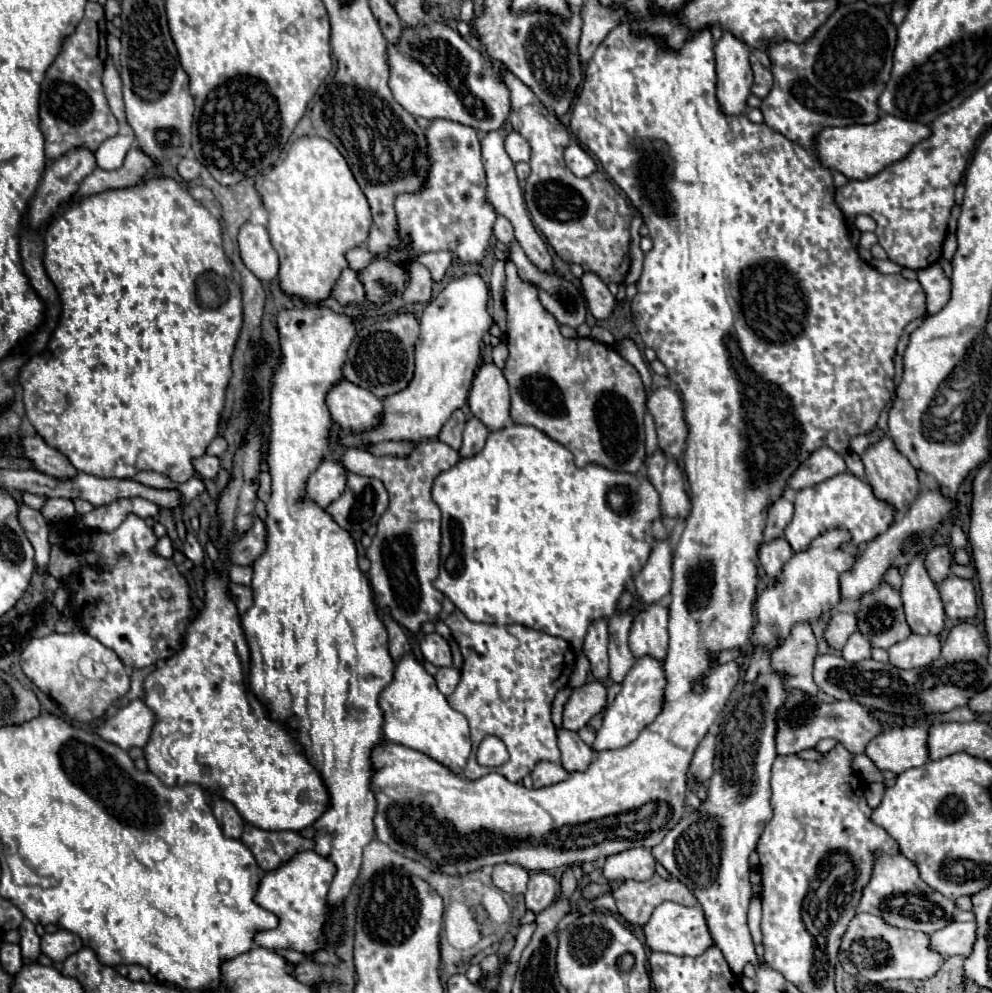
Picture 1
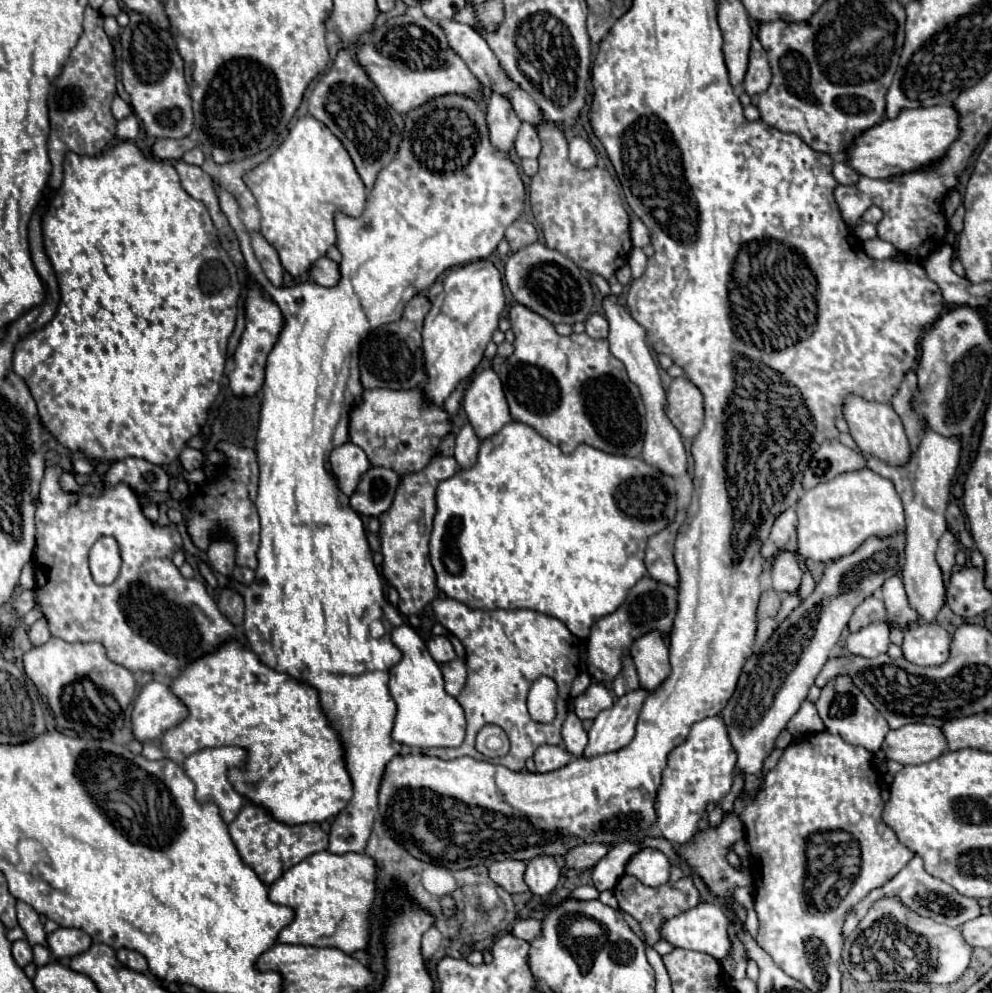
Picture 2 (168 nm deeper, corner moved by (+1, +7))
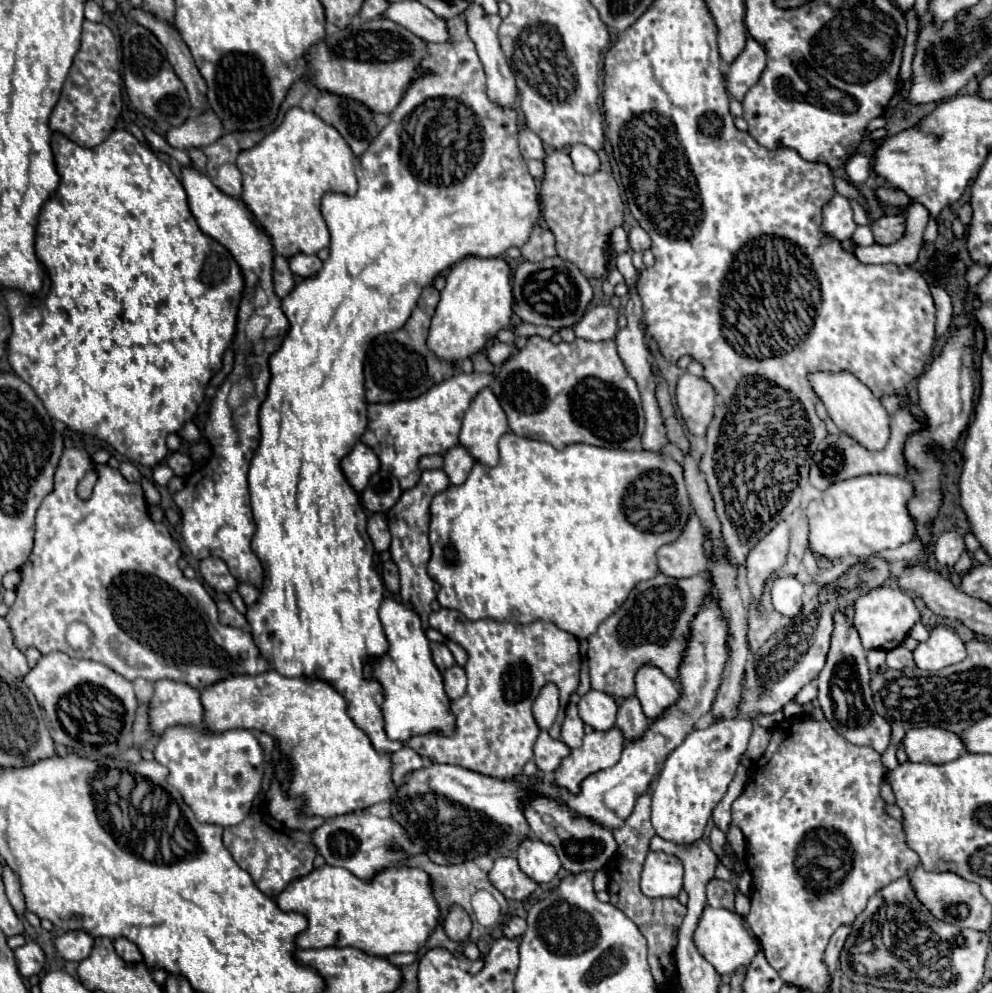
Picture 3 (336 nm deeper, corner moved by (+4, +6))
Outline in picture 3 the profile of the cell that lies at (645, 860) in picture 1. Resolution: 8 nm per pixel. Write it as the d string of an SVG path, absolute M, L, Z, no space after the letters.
M650 852L644 862L640 888L648 898L678 898L682 890L684 868L676 856Z

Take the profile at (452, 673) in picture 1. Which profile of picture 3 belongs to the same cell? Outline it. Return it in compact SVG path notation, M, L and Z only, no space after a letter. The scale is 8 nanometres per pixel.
M452 666L444 672L444 690L450 700L456 700L466 690L466 672L460 666Z

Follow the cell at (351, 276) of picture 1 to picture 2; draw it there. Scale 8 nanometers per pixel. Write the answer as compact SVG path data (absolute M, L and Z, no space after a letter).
M321 257L313 267L311 267L311 277L315 283L323 285L323 287L335 287L341 273L339 273L339 267L335 261L331 261L329 257Z

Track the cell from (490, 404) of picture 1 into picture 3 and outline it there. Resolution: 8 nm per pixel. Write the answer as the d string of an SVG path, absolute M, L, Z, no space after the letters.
M484 388L462 420L460 446L484 466L498 464L498 440L508 432L508 422L502 406L490 388Z

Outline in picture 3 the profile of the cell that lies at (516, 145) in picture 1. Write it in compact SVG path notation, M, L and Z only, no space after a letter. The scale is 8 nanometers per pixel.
M528 126L520 132L520 152L522 152L524 160L530 160L530 158L544 160L544 156L546 156L542 140L540 140L538 134L534 134Z

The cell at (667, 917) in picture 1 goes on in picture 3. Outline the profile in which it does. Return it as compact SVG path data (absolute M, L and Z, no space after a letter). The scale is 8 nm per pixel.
M710 906L704 908L704 918L700 918L700 926L696 930L696 946L720 976L724 974L732 976L738 968L750 966L754 956L762 950L752 930L748 930L742 924L742 916L738 912L724 910L724 908L710 908Z

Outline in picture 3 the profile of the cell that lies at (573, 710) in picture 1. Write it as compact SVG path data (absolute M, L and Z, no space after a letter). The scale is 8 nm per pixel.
M590 690L588 694L584 694L580 698L578 704L580 710L580 718L592 726L594 730L600 732L608 732L610 728L614 728L616 724L616 712L618 712L618 704L612 696L608 696L606 692L600 690Z

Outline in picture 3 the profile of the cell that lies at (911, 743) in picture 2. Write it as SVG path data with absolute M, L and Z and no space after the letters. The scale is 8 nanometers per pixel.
M934 726L908 730L904 736L904 748L908 760L928 762L928 764L946 764L964 754L964 742L958 734L940 730Z

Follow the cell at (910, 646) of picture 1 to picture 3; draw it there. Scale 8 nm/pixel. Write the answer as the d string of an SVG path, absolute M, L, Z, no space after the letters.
M936 626L926 642L914 650L914 660L920 670L938 672L966 658L966 646L950 626Z

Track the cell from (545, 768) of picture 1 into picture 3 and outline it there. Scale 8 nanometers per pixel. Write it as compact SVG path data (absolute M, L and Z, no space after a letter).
M540 732L540 738L534 744L534 762L548 776L556 766L560 766L562 758L570 754L570 748L562 740L554 740L548 732Z

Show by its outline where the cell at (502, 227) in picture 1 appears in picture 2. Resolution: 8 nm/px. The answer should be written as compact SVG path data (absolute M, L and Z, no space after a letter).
M517 219L507 227L505 239L507 239L511 251L519 251L523 245L529 245L529 243L537 241L537 229L529 221Z

